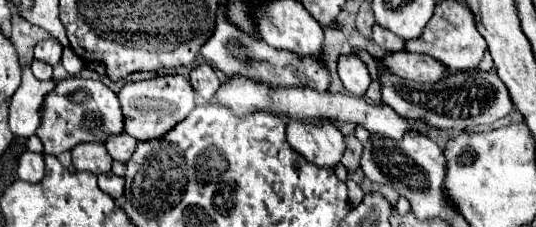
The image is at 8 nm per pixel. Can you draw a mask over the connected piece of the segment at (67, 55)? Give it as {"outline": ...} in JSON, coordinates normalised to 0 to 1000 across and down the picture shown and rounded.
{"outline":[[[132,207],[118,220],[114,278],[131,330],[144,330],[157,291],[155,260],[146,251]]]}

